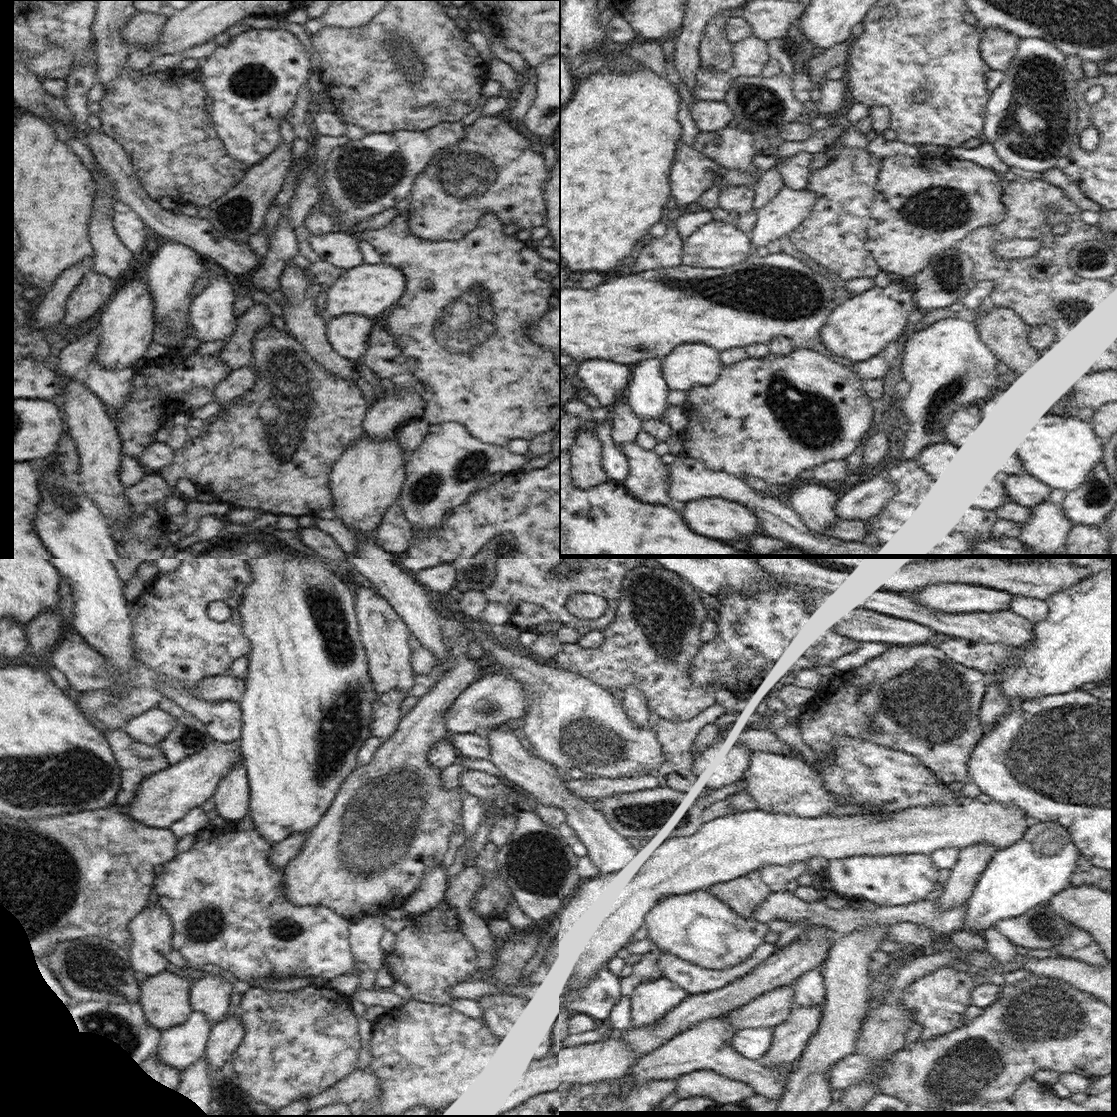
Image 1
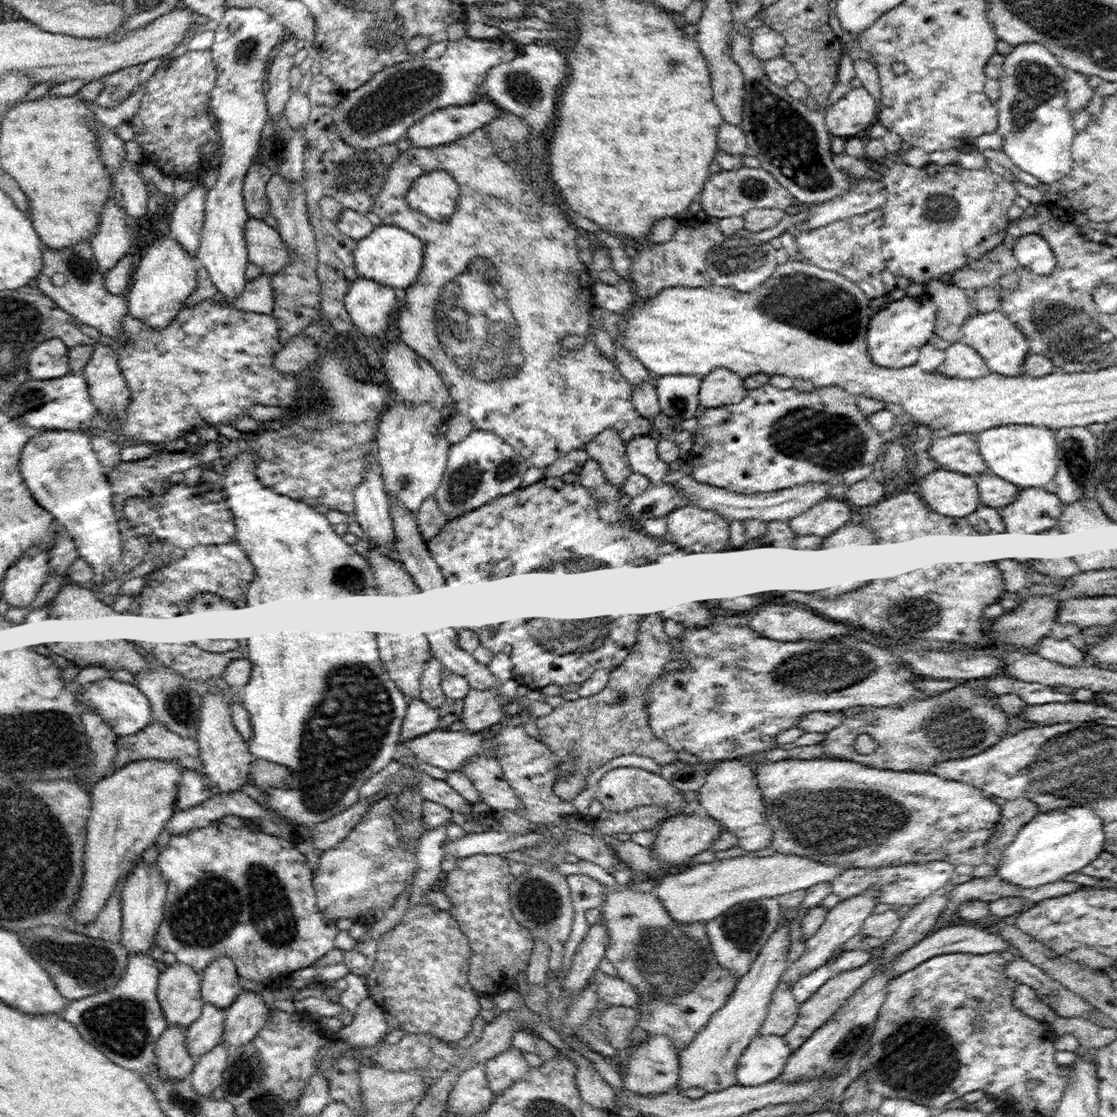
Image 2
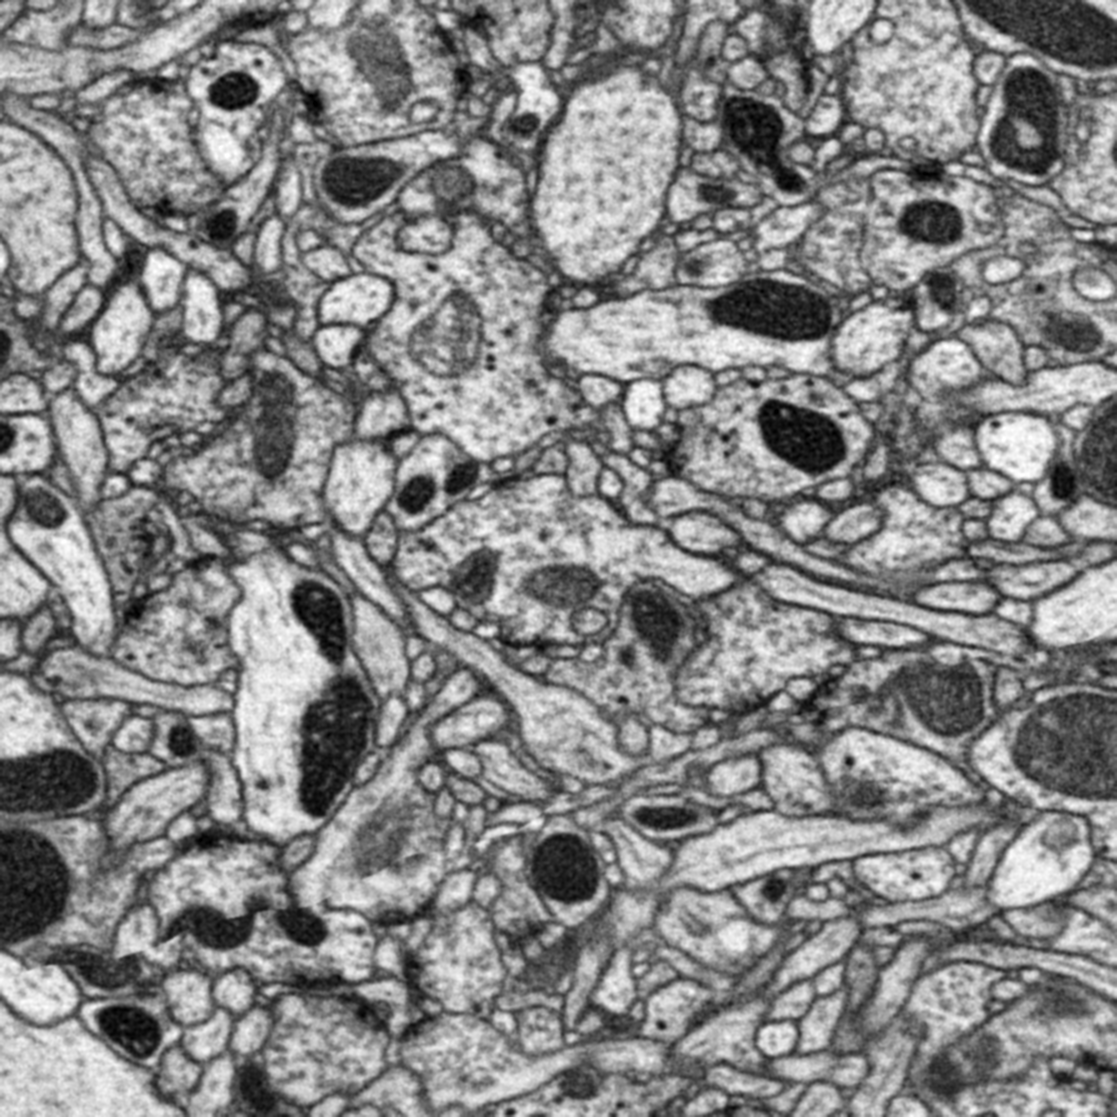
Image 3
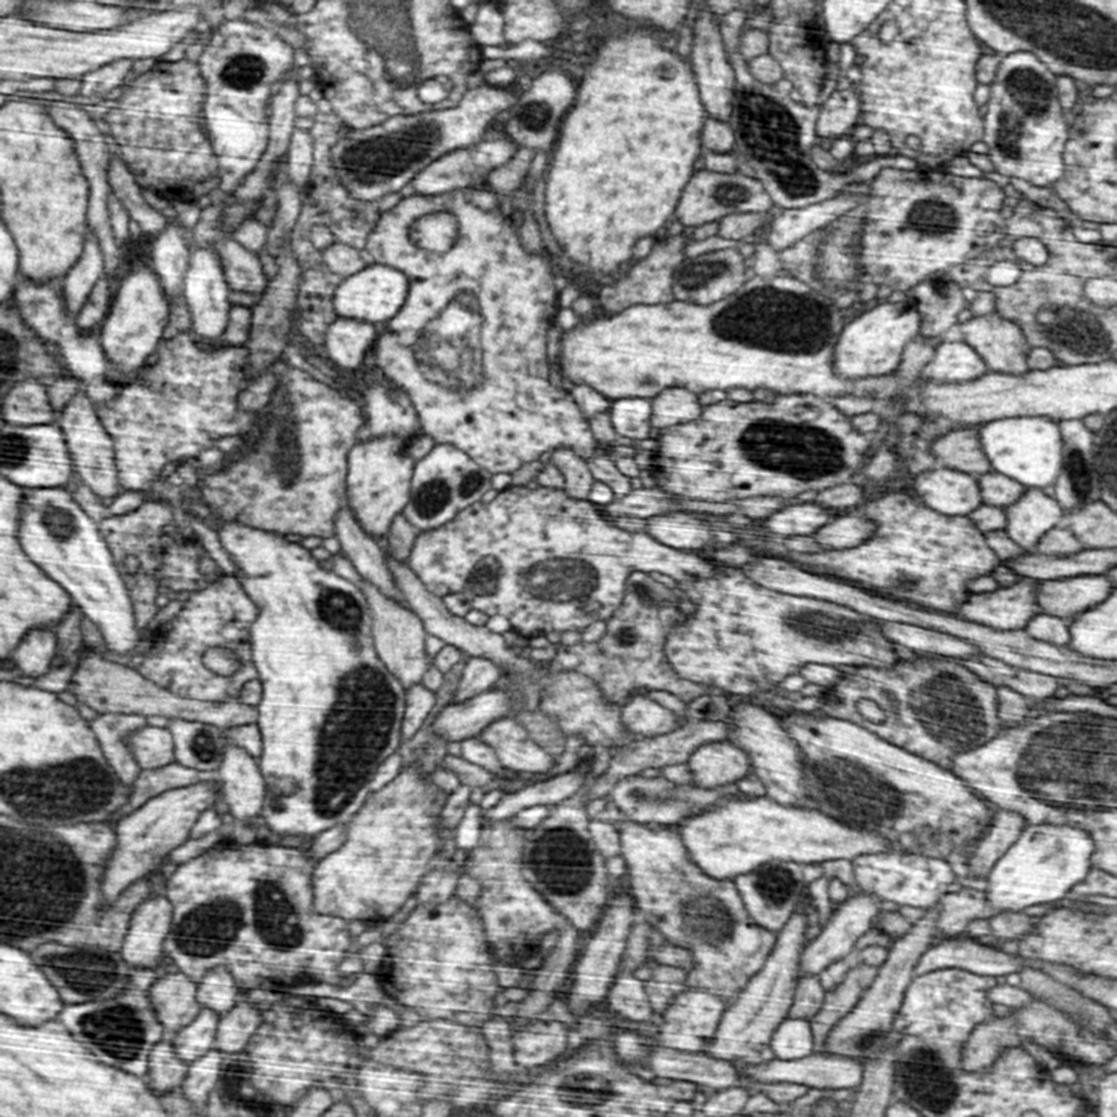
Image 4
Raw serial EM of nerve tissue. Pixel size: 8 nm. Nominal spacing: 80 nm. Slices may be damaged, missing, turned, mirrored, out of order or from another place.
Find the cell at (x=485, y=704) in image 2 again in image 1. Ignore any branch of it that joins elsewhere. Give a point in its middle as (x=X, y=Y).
(x=392, y=822)

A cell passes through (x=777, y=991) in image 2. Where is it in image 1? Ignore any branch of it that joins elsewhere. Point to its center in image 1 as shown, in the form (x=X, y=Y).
(x=766, y=1012)

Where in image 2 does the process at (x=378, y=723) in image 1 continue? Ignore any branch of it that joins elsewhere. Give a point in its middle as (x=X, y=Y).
(x=421, y=719)

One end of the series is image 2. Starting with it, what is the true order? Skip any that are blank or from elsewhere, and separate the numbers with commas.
2, 4, 3, 1

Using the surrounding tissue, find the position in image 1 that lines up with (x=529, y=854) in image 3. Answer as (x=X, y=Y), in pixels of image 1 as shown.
(x=505, y=849)

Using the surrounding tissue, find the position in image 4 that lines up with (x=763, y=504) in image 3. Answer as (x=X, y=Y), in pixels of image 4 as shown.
(x=751, y=508)

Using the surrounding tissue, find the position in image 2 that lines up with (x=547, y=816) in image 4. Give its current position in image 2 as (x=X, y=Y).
(x=525, y=860)

